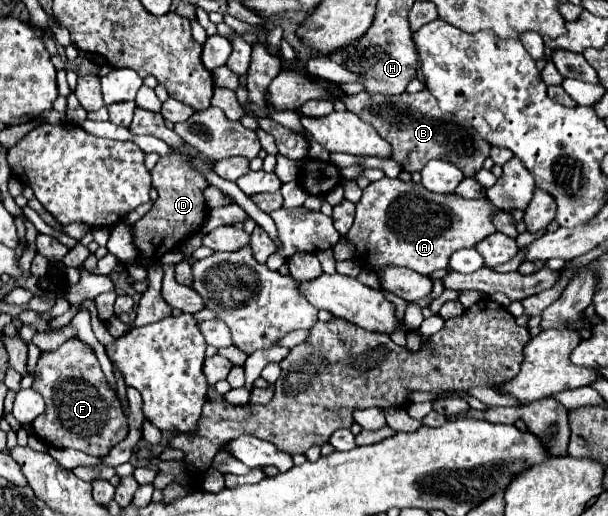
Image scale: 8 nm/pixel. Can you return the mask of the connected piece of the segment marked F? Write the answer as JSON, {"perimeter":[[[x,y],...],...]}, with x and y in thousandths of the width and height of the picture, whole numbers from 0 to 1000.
{"perimeter":[[[112,657],[105,669],[99,669],[92,680],[69,684],[56,719],[56,754],[72,769],[76,777],[76,797],[53,816],[53,831],[63,851],[69,851],[79,866],[95,866],[95,870],[125,870],[141,882],[155,886],[171,886],[178,874],[194,862],[207,843],[211,843],[211,816],[207,804],[201,800],[201,789],[191,773],[191,762],[181,754],[181,746],[171,734],[171,723],[161,707],[158,688],[145,669],[132,657]]]}

